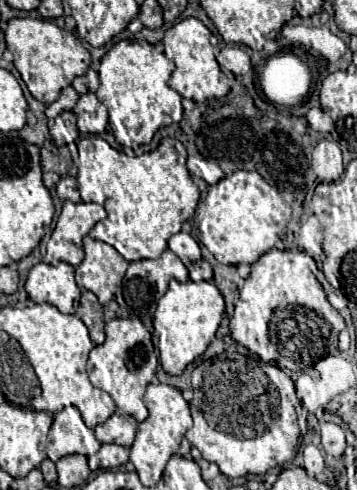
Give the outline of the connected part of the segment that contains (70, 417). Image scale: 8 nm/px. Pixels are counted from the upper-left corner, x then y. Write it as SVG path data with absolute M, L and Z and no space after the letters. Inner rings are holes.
M74 406L64 408L54 416L54 424L48 432L46 454L52 462L58 462L62 456L70 454L88 454L86 446L90 440L80 412Z

